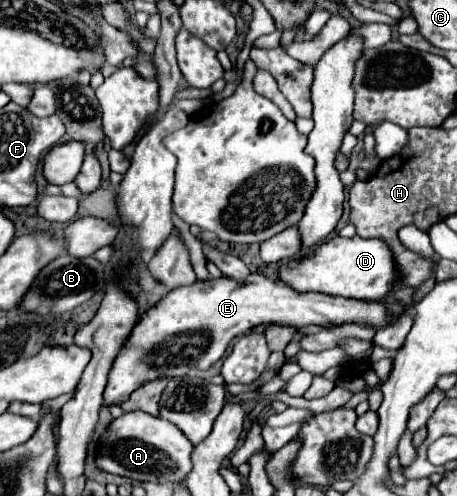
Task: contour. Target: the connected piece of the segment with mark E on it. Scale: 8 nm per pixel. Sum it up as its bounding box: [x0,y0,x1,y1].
[104,274,392,406]

